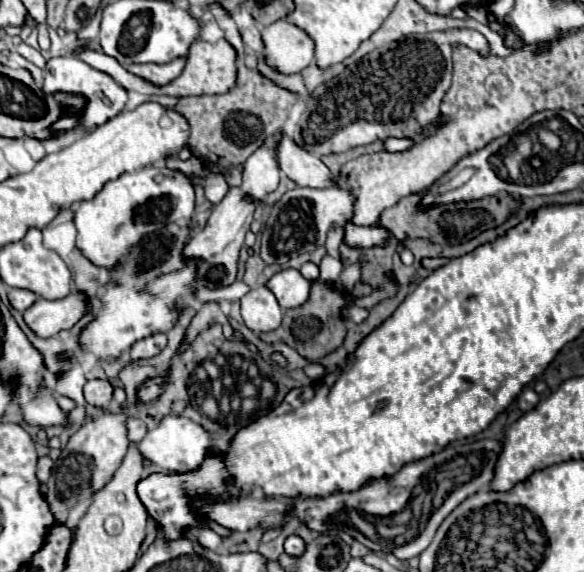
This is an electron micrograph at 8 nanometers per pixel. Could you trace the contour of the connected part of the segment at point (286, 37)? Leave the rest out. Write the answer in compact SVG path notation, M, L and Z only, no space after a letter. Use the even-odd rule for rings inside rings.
M278 20L262 30L266 62L284 74L302 72L314 60L314 40L288 20Z

